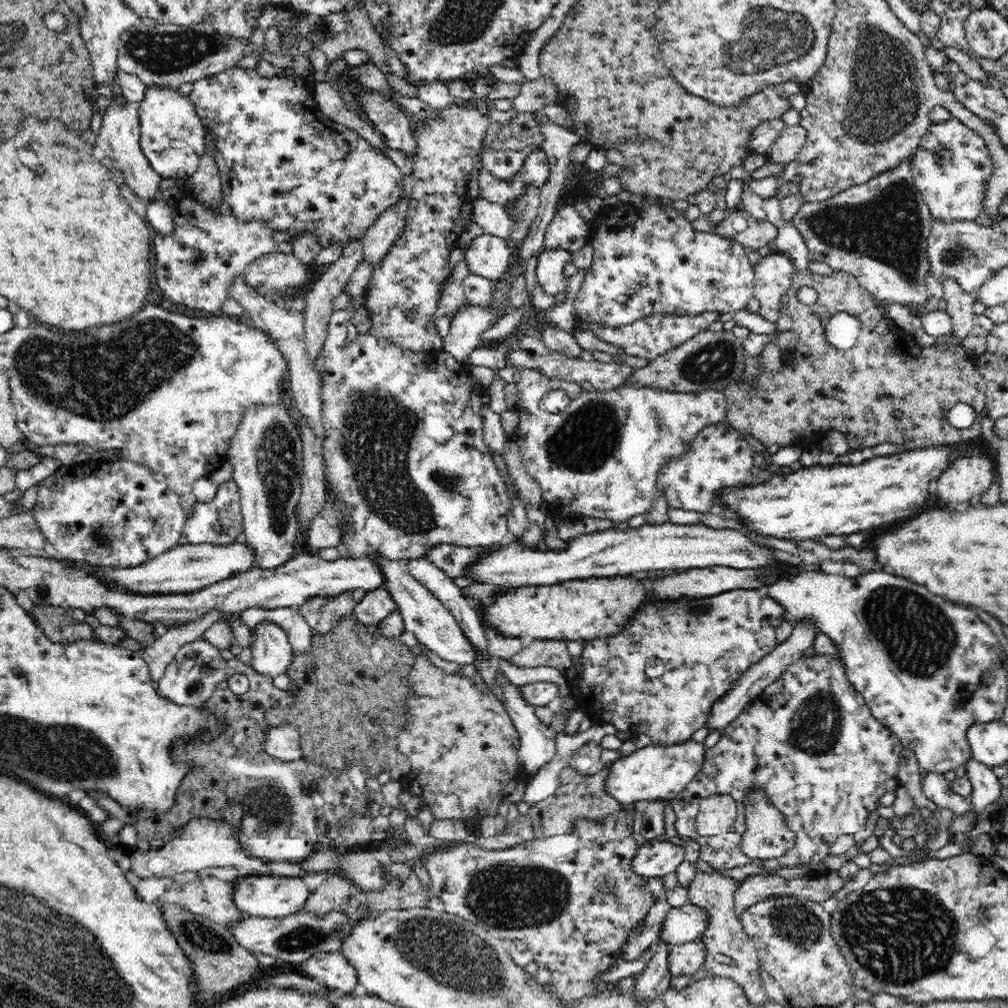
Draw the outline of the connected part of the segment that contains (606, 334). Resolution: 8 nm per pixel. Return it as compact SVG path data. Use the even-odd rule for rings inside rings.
M708 313L702 316L693 316L692 318L654 316L643 318L641 321L633 322L620 329L594 328L593 331L600 338L612 344L623 346L626 352L629 352L632 356L639 356L653 361L655 358L664 357L673 352L691 338L696 337L698 333L708 331L707 326L717 320L718 317L719 314L717 313Z

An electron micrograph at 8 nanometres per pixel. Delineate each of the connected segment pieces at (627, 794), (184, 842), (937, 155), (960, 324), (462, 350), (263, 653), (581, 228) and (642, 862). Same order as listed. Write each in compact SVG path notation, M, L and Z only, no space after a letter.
M693 739L677 744L672 746L654 746L652 744L648 745L647 747L643 747L641 749L638 749L634 751L631 755L626 755L622 760L619 760L617 763L614 763L612 766L608 766L612 768L612 773L614 773L614 776L608 780L608 792L611 792L617 800L622 802L623 804L636 804L638 806L645 805L649 802L656 802L656 801L664 801L664 800L672 800L675 795L678 793L682 793L684 789L686 789L686 786L689 786L690 783L693 782L695 777L698 777L699 774L702 772L702 770L705 769L705 762L706 759L709 756L709 748L706 747L706 744L703 742L696 742Z
M190 822L186 830L174 842L163 846L162 850L149 850L146 854L138 851L130 855L131 870L142 878L162 878L173 876L178 872L200 872L204 868L214 866L230 866L230 868L257 869L260 874L268 875L268 864L250 855L244 854L234 830L226 826L226 822Z
M952 115L930 125L928 134L922 137L918 158L914 158L910 168L914 183L934 216L974 221L982 212L984 182L992 175L992 162L985 140L960 118Z
M940 276L947 310L953 319L953 332L966 338L974 328L974 303L976 297L966 293L959 280L954 276Z
M468 307L457 313L447 336L443 338L446 358L454 358L460 363L469 364L469 358L481 345L480 332L490 328L491 308Z
M264 618L255 626L254 634L254 652L249 664L270 677L285 673L295 657L286 631L273 619Z
M573 206L558 208L548 226L543 241L543 252L555 250L580 250L586 244L589 226L578 216Z
M654 839L639 847L638 856L634 858L634 870L642 877L665 877L678 870L678 866L684 862L684 856L686 856L686 847L678 839Z

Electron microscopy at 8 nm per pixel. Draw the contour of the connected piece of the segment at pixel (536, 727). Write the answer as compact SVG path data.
M498 668L493 677L493 684L490 685L493 690L500 693L500 700L508 712L508 715L514 720L517 726L517 731L521 734L521 748L518 753L519 764L524 769L524 772L534 773L540 770L555 753L556 749L556 736L554 731L549 725L541 723L536 715L536 707L526 701L522 689L515 683L508 680L508 676L504 675L504 671Z

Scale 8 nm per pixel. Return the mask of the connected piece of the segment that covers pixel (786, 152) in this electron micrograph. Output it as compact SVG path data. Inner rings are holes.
M800 124L796 126L788 125L782 131L780 138L771 146L767 158L787 166L792 160L796 159L808 140L809 132L805 126Z

